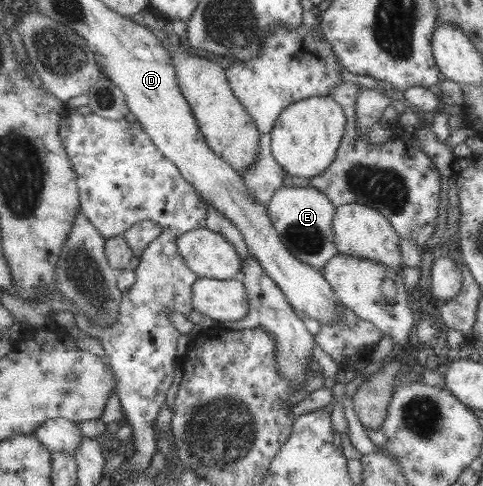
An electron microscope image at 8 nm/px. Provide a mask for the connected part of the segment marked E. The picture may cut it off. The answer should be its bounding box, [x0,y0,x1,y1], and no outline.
[269,185,341,270]

